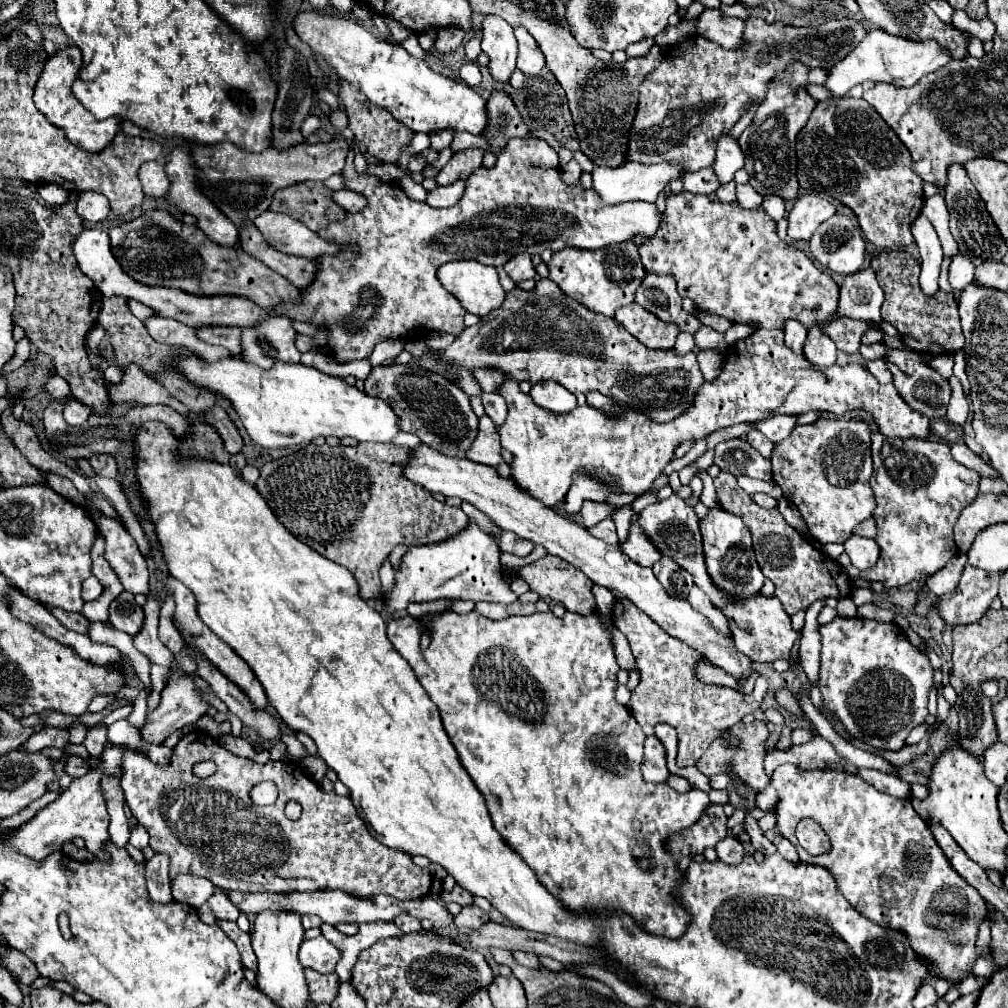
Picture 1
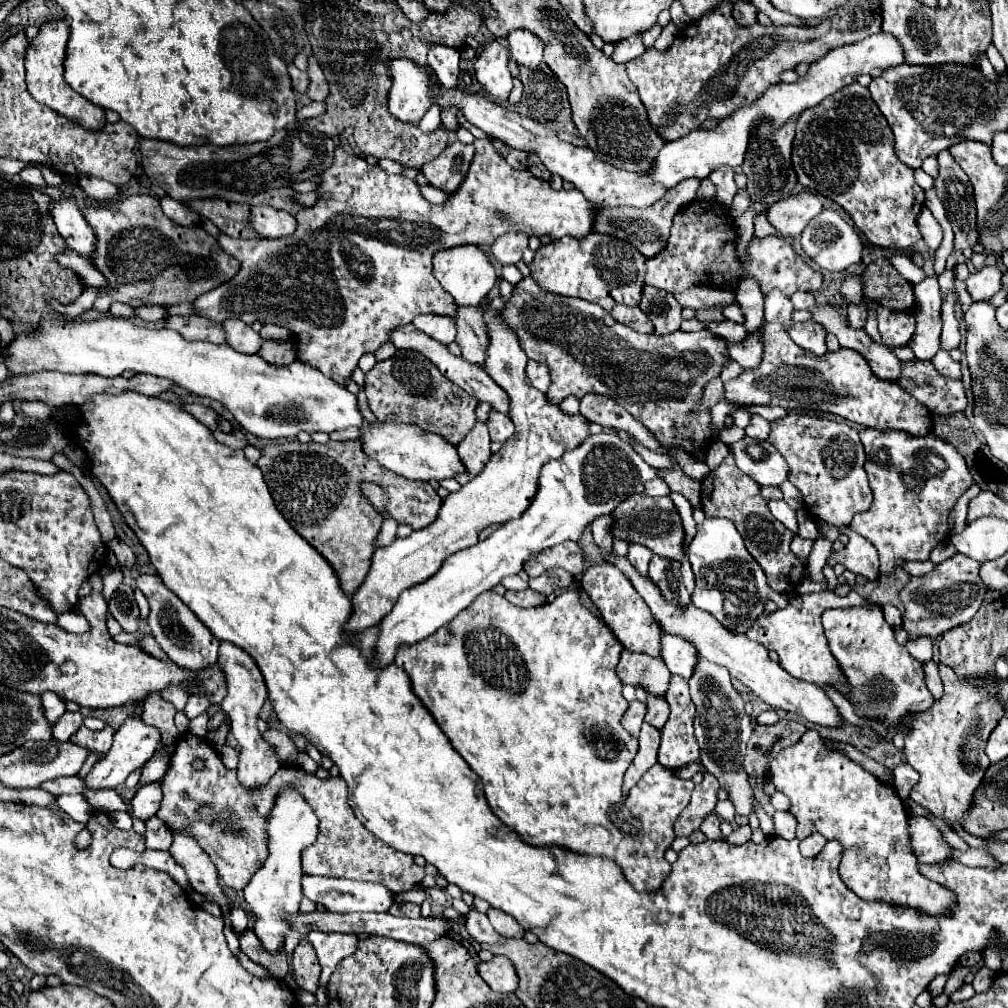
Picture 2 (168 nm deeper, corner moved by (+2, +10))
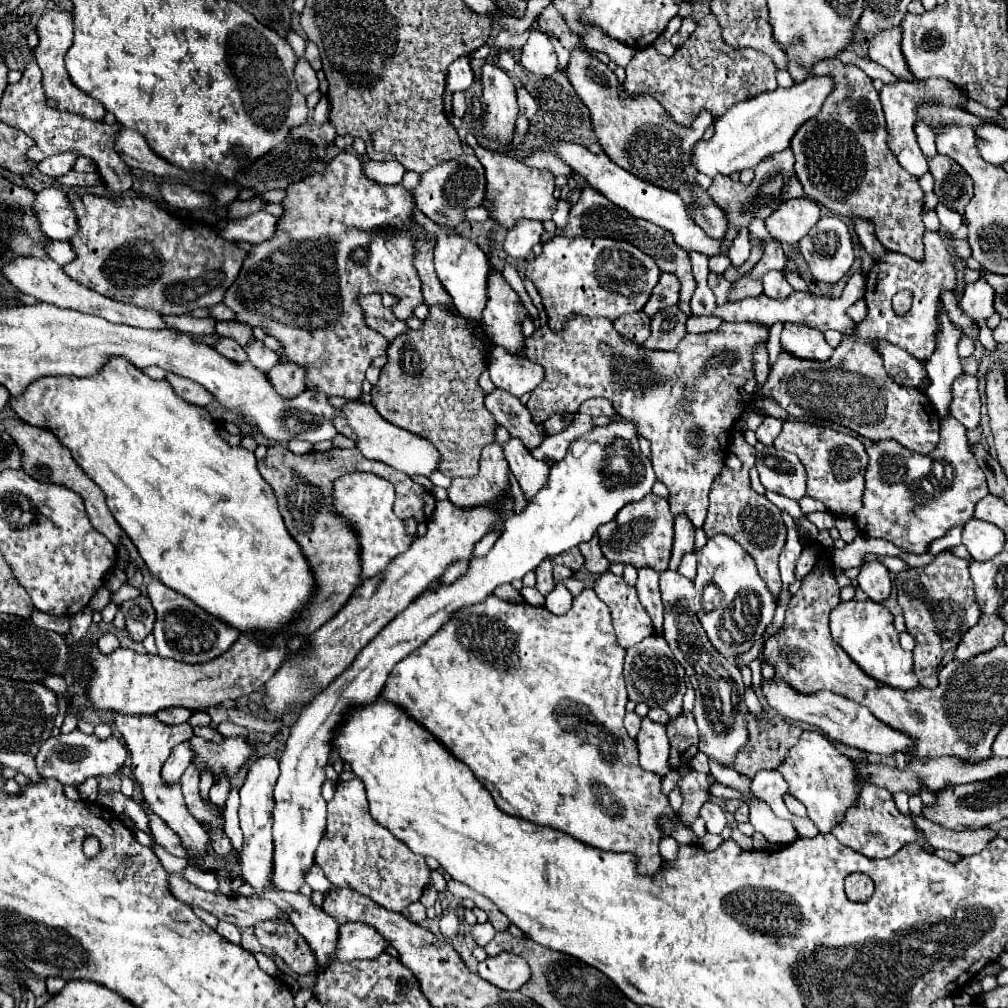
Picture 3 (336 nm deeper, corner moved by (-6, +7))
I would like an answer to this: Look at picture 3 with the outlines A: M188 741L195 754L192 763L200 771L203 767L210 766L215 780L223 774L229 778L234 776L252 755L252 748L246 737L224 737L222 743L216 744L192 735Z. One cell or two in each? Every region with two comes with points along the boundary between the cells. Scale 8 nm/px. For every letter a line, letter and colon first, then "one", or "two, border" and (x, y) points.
A: one

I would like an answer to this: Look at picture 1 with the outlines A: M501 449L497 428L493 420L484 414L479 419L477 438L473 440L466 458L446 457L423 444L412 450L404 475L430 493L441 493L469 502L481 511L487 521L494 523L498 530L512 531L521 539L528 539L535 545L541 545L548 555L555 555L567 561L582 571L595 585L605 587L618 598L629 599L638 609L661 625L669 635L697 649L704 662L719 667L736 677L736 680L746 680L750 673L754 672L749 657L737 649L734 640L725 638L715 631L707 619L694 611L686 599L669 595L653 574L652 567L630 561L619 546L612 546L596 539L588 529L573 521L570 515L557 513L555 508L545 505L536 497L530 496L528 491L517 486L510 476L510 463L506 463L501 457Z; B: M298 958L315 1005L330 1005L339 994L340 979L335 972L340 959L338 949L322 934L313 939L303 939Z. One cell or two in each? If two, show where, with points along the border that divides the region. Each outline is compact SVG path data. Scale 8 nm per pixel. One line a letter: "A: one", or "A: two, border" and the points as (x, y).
A: two, border (465, 458), (491, 465), (503, 476), (509, 476)
B: two, border (304, 969), (311, 968), (323, 973), (334, 972)

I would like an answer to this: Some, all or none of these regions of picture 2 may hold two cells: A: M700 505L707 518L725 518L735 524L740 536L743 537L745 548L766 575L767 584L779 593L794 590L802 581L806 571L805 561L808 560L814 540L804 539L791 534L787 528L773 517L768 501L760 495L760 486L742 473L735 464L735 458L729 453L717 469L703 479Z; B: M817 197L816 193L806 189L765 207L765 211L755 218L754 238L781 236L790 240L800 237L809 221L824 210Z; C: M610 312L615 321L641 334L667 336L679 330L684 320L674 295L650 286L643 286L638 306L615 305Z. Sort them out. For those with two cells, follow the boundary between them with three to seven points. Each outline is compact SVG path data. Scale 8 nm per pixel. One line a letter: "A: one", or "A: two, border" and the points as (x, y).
A: two, border (794, 536), (788, 547), (803, 562)
B: two, border (765, 211), (766, 220), (778, 235)
C: two, border (638, 305), (638, 308), (650, 321), (652, 333)

